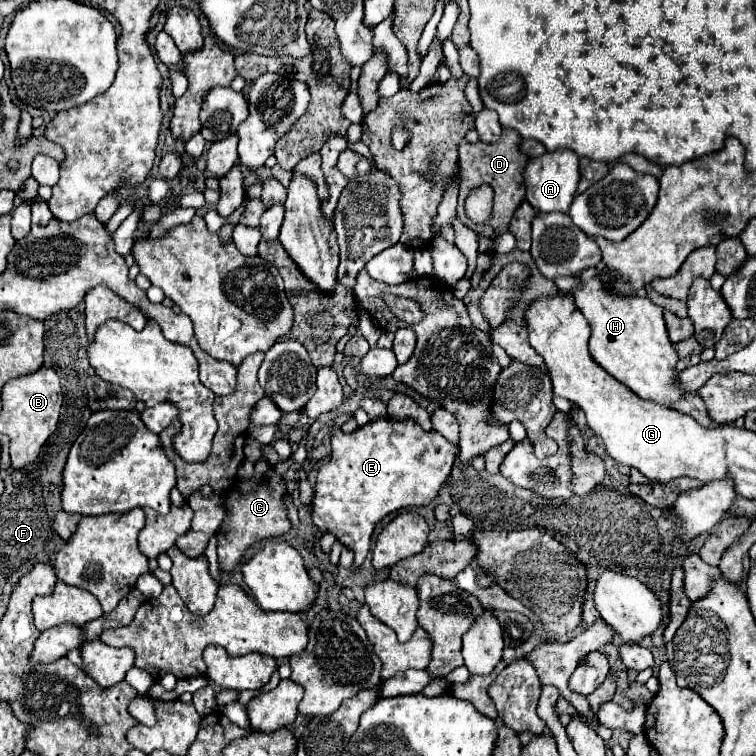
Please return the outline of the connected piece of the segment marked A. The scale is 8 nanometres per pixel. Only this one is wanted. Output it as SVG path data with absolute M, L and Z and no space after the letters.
M556 149L546 151L540 157L530 157L528 165L524 167L524 185L526 185L526 199L536 211L562 211L570 209L570 203L576 195L580 171L578 171L578 155L570 149Z

